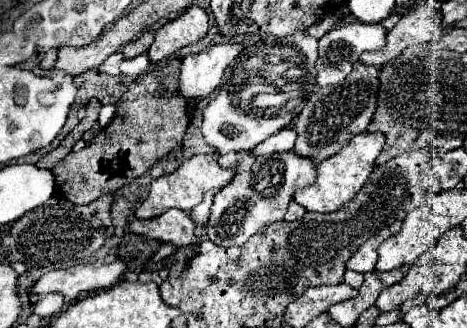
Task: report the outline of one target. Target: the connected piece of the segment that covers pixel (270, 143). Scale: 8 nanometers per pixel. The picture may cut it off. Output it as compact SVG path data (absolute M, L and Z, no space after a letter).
M284 128L276 134L272 134L270 138L266 138L264 142L260 142L250 154L252 156L270 156L276 152L288 152L294 148L294 140L296 140L296 132L290 128Z

